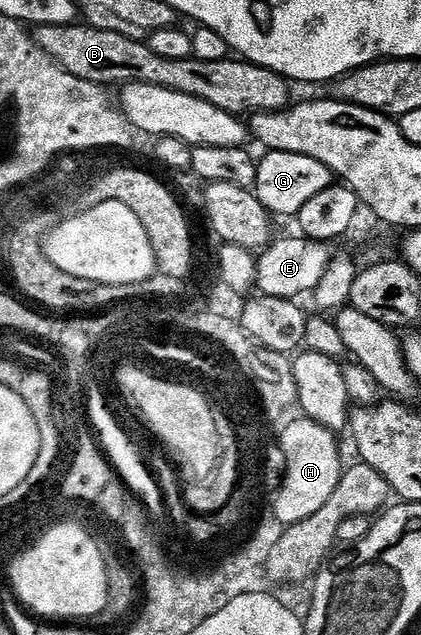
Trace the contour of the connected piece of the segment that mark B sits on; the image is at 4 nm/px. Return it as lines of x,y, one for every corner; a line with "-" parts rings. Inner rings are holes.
85,23
73,25
39,25
36,29
38,46
53,59
58,66
73,77
90,81
93,85
107,87
115,85
133,85
144,83
152,87
164,87
204,99
220,111
235,115
253,115
256,113
279,113
291,104
291,82
251,61
227,59
216,63
188,59
164,59
156,55
146,41
137,41
128,35
116,35
116,31
100,31

